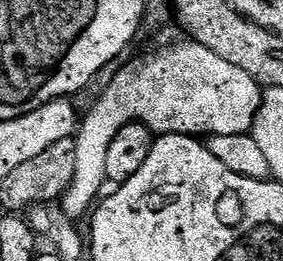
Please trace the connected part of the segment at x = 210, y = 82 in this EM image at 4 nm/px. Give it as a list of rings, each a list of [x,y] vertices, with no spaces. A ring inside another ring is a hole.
[[[182,42],[163,47],[152,55],[140,54],[121,69],[109,89],[94,100],[91,112],[84,119],[82,116],[74,136],[77,170],[73,173],[73,185],[69,185],[61,200],[62,214],[68,219],[79,221],[104,194],[103,183],[108,182],[105,157],[109,145],[113,145],[113,137],[117,137],[125,125],[143,123],[156,136],[233,137],[250,132],[264,88],[253,81],[249,73],[237,69],[237,65],[229,65],[229,61],[217,57],[217,53],[205,49],[205,45]]]

